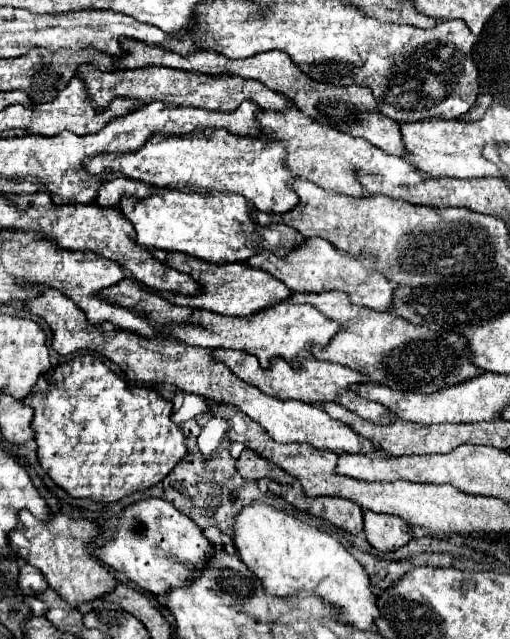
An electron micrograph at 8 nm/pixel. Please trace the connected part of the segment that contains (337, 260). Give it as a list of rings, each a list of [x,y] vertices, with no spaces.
[[[309,238],[305,242],[299,242],[295,250],[285,254],[283,258],[275,256],[273,252],[261,252],[251,256],[247,266],[255,266],[277,280],[281,280],[289,290],[295,292],[323,292],[323,290],[343,290],[353,304],[365,306],[371,310],[389,310],[391,308],[391,294],[393,294],[393,284],[381,276],[375,270],[375,260],[369,256],[363,258],[353,258],[349,254],[343,254],[335,250],[327,240],[323,238]]]

